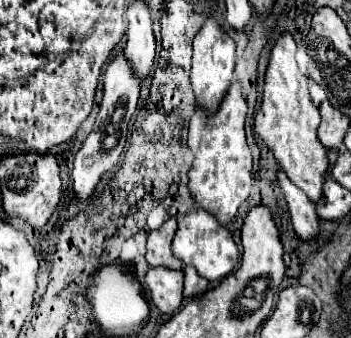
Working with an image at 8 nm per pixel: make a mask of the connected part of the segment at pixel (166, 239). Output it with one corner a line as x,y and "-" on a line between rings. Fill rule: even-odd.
169,217
159,229
151,231
147,237
147,263
151,267
167,267
167,269
183,269
183,263
173,257
171,241
177,229
177,221

